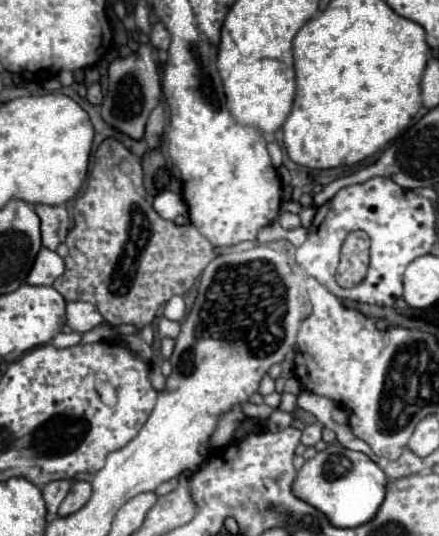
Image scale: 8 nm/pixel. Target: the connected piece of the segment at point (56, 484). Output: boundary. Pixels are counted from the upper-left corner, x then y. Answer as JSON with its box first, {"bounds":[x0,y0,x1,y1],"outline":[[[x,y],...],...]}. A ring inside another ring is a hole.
{"bounds":[42,480,70,516],"outline":[[[54,480],[42,488],[42,496],[44,496],[44,502],[46,502],[50,516],[56,516],[58,506],[66,498],[68,490],[70,490],[70,480]]]}

